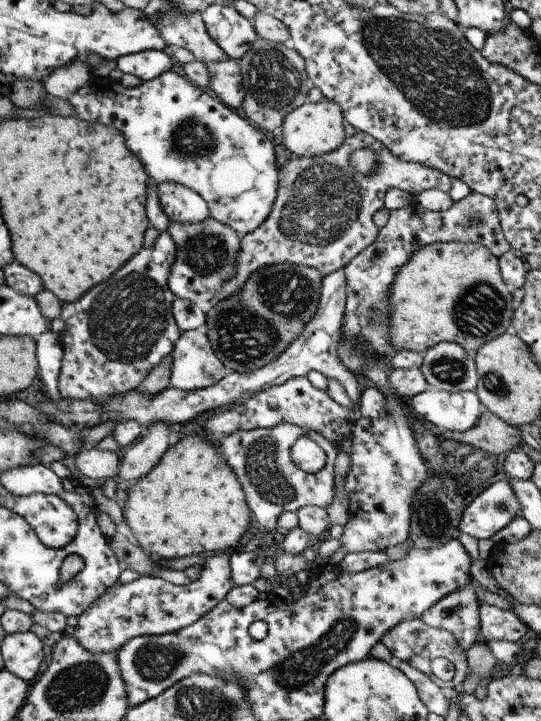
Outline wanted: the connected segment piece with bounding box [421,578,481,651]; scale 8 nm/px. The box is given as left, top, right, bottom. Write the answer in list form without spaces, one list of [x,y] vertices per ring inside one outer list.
[[[472,578],[470,584],[438,600],[421,617],[427,626],[450,630],[464,651],[476,643],[477,635],[481,632],[480,602],[476,598],[476,586],[478,584]]]

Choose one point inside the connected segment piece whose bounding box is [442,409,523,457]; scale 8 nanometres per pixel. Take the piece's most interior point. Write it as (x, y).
(491, 435)

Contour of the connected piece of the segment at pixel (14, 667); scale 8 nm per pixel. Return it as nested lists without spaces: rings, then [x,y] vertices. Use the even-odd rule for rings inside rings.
[[[27,631],[8,635],[2,644],[6,669],[21,680],[34,680],[45,656],[42,654],[42,640]]]

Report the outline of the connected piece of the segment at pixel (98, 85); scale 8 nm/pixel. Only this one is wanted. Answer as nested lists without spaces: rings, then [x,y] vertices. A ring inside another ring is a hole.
[[[169,71],[164,75],[158,76],[156,79],[143,81],[142,84],[134,88],[125,88],[120,82],[114,82],[109,77],[99,80],[92,75],[87,84],[80,91],[77,91],[68,102],[72,104],[76,116],[80,119],[90,123],[111,125],[118,129],[125,137],[127,148],[143,162],[144,168],[147,169],[148,175],[152,176],[154,183],[162,184],[164,182],[174,182],[194,189],[195,192],[207,202],[207,205],[210,206],[211,218],[232,228],[232,230],[241,237],[259,228],[264,223],[264,220],[267,220],[268,216],[271,216],[276,196],[279,196],[278,166],[276,166],[274,144],[272,144],[260,130],[256,130],[254,126],[250,126],[250,124],[242,118],[242,115],[238,116],[238,111],[234,112],[234,110],[230,110],[228,105],[224,106],[222,102],[218,102],[218,100],[216,100],[214,96],[210,96],[208,92],[202,92],[198,86],[194,86],[194,83],[188,82],[182,74],[174,74],[174,72]]]

